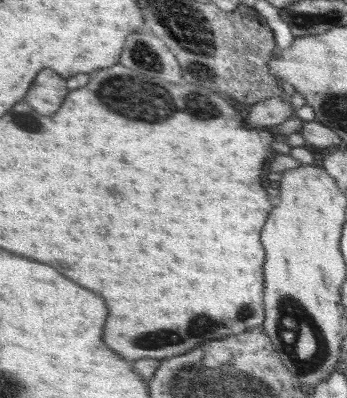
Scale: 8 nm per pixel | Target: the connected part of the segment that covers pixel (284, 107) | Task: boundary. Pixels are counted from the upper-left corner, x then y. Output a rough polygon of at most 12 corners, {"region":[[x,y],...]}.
{"region":[[269,98],[251,105],[247,126],[270,128],[294,114],[290,101]]}

